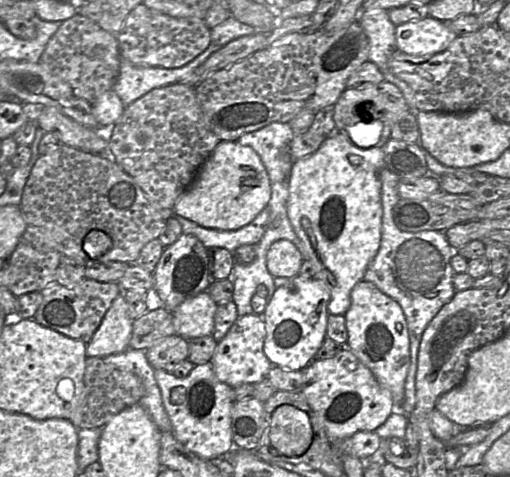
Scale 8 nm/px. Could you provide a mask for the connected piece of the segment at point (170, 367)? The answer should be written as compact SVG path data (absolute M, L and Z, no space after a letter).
M179 335L168 336L143 351L154 370L172 373L181 362L188 359L189 340Z

